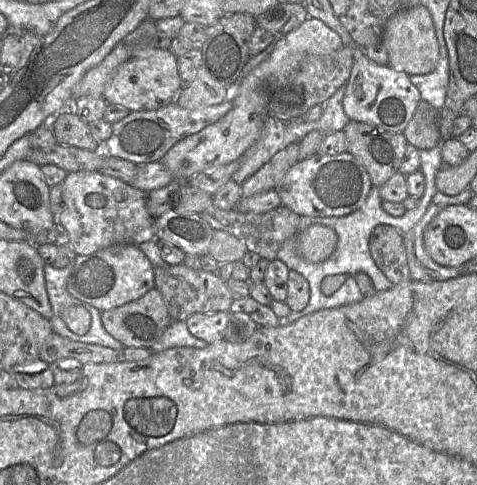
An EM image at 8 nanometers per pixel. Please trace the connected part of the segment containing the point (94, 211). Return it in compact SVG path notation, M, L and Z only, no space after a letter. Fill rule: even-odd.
M99 171L68 173L63 181L61 224L76 255L90 255L117 245L139 245L155 239L155 219L147 210L147 193Z

